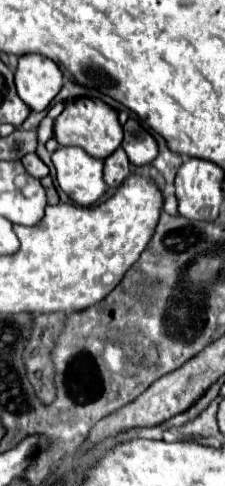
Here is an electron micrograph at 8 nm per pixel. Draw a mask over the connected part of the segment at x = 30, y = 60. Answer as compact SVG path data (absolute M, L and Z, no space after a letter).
M24 54L16 66L18 96L36 112L50 106L54 96L62 90L64 76L56 62L40 54Z

